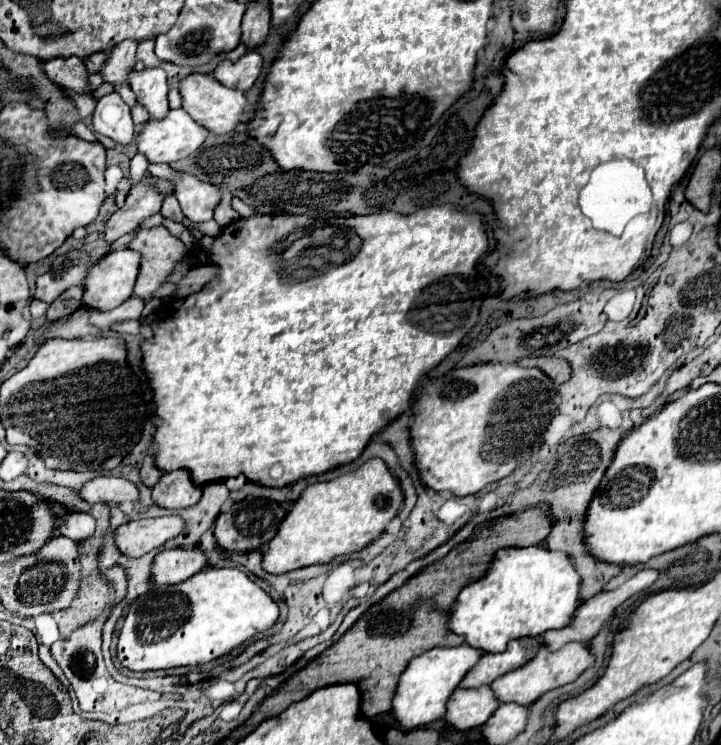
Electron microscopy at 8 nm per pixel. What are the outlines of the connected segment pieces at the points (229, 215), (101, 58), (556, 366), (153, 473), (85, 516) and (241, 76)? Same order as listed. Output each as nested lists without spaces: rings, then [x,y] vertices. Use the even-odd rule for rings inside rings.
[[[217,187],[221,193],[223,193],[223,203],[215,209],[215,221],[221,225],[221,227],[225,227],[225,225],[229,225],[229,223],[233,223],[233,221],[237,221],[237,217],[239,217],[239,213],[237,211],[233,211],[233,207],[231,207],[231,193],[225,189],[225,187]]]
[[[95,53],[95,55],[87,57],[87,59],[85,59],[85,67],[87,67],[87,73],[97,73],[97,71],[103,67],[105,59],[107,59],[107,53]]]
[[[523,357],[517,359],[517,365],[541,369],[553,383],[565,383],[569,379],[569,363],[559,357]]]
[[[149,455],[149,457],[145,457],[143,459],[143,463],[141,463],[141,469],[139,469],[139,477],[141,477],[141,481],[143,481],[143,485],[147,485],[147,487],[153,487],[155,485],[155,481],[157,479],[161,479],[161,471],[153,465],[153,457]]]
[[[67,513],[59,517],[57,521],[57,531],[73,541],[81,541],[89,535],[95,533],[95,521],[89,513]]]
[[[247,51],[237,61],[223,59],[215,67],[213,75],[215,75],[217,81],[221,81],[227,87],[233,87],[233,89],[239,89],[239,91],[247,91],[257,81],[257,77],[261,73],[261,65],[263,65],[261,55],[257,51]]]

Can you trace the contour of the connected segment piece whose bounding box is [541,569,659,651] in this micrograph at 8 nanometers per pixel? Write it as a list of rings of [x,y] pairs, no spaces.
[[[643,569],[643,571],[637,571],[631,579],[627,579],[621,587],[617,587],[617,589],[613,589],[613,591],[601,591],[599,595],[595,595],[595,597],[583,601],[583,603],[575,609],[571,623],[569,623],[567,627],[563,627],[563,629],[543,633],[543,635],[541,635],[541,643],[543,643],[547,649],[551,649],[551,651],[557,651],[559,647],[563,647],[563,645],[567,645],[567,643],[571,643],[571,641],[589,643],[589,641],[597,635],[597,631],[601,629],[601,625],[613,615],[613,611],[615,611],[623,601],[627,601],[631,595],[635,595],[635,593],[639,593],[639,591],[651,587],[657,577],[659,577],[657,571],[653,571],[653,569]]]

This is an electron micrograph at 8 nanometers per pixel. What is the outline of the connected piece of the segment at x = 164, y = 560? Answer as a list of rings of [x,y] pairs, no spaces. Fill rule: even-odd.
[[[163,549],[151,565],[151,581],[171,585],[185,581],[207,567],[207,557],[199,549]]]

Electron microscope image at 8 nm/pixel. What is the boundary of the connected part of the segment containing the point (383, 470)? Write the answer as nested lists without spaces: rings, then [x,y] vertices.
[[[377,457],[337,479],[307,485],[293,503],[291,511],[285,515],[277,535],[269,541],[261,567],[267,573],[279,575],[317,563],[329,563],[341,555],[357,553],[383,533],[385,525],[399,513],[401,505],[401,487],[389,473],[387,465]]]

